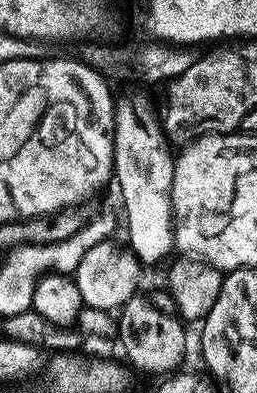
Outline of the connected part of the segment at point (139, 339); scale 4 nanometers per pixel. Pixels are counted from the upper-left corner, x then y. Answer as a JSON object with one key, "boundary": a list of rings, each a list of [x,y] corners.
{"boundary":[[[136,294],[122,304],[117,319],[117,344],[123,347],[128,360],[126,363],[132,369],[135,367],[139,372],[152,372],[153,375],[162,377],[164,374],[174,373],[182,365],[179,363],[187,352],[187,332],[183,329],[184,321],[178,315],[170,316],[169,313],[162,312],[157,305],[150,304],[142,294]]]}

